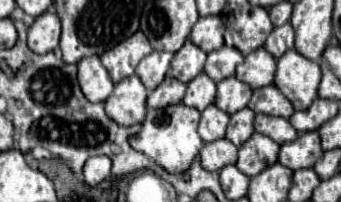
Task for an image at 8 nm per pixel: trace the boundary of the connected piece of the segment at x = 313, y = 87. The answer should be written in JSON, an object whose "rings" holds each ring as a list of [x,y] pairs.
{"rings":[[[290,48],[278,60],[274,84],[292,102],[294,110],[306,110],[318,96],[320,78],[320,64]]]}

